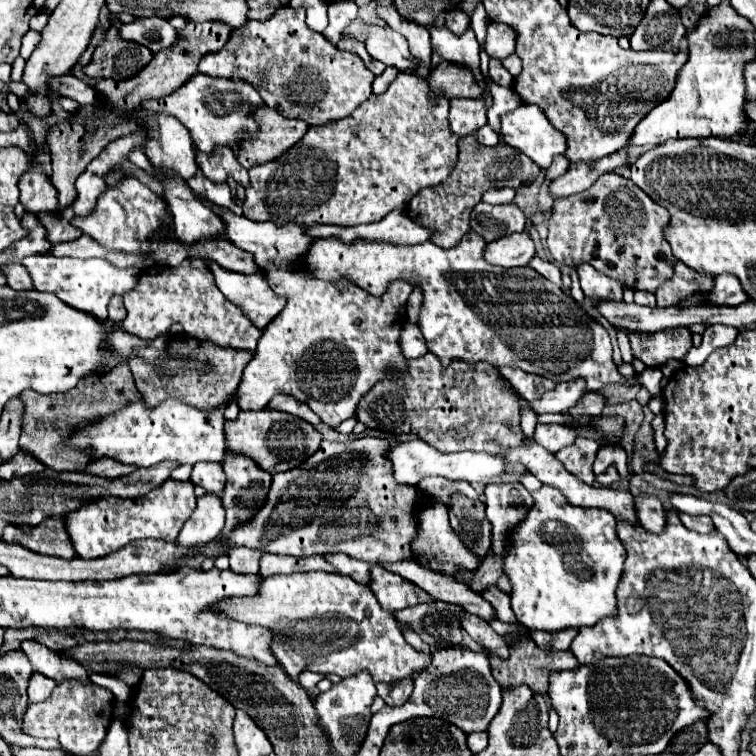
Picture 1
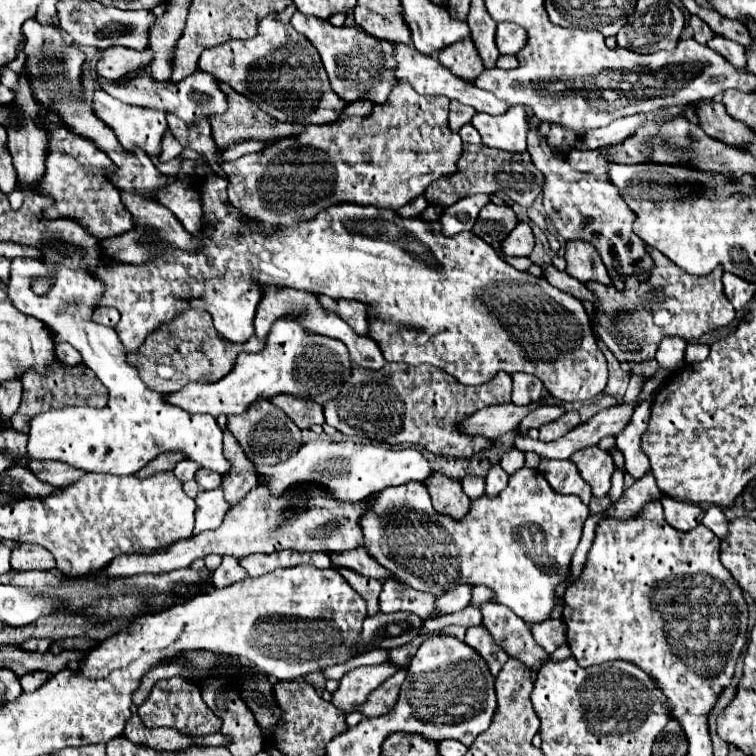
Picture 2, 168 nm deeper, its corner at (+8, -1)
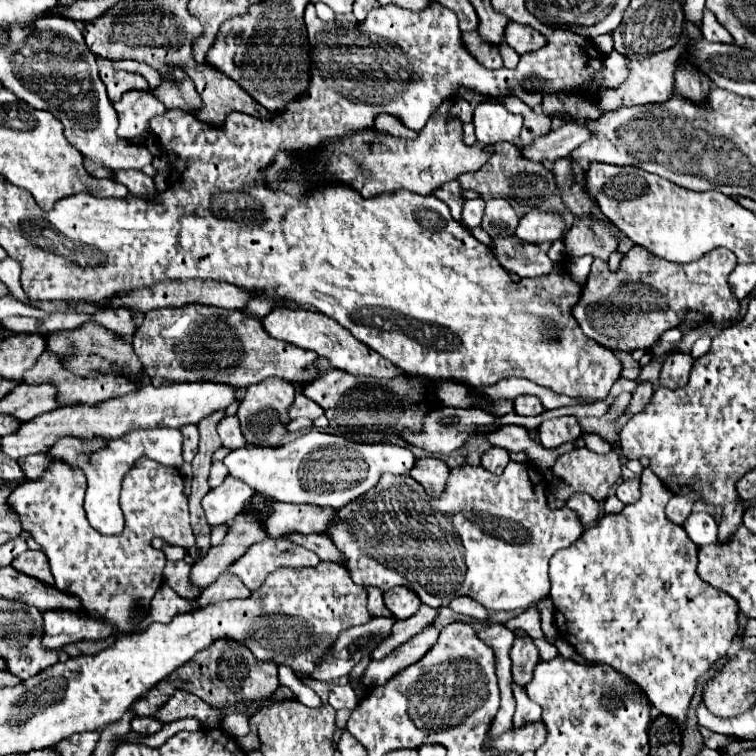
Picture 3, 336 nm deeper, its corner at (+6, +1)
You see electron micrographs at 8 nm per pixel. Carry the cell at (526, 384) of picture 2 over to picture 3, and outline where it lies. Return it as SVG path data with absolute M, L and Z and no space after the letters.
M521 395L515 399L515 413L519 413L519 415L541 415L543 411L545 411L545 407L541 405L541 401L537 397Z

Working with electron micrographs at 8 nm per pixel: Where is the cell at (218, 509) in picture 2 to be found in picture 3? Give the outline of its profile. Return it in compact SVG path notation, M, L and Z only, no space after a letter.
M227 475L223 485L211 489L203 499L203 509L211 527L231 523L239 515L245 503L255 495L255 489L245 485L241 479Z

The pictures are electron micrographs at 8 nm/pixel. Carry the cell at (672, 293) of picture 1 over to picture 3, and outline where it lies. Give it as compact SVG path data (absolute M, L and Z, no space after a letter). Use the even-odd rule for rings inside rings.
M717 247L705 253L701 259L691 263L671 263L653 253L641 255L627 255L627 261L635 261L633 265L641 265L641 271L633 277L625 269L611 271L607 261L595 259L591 265L589 279L583 287L581 299L573 307L573 317L597 343L603 347L631 353L635 349L651 349L651 345L661 337L663 331L681 327L683 317L689 309L697 309L709 315L709 323L729 323L735 321L739 315L739 301L735 299L729 287L729 275L737 265L737 257L725 249ZM651 263L653 279L645 281L643 265ZM657 269L657 273L655 273ZM657 275L657 277L655 277Z

